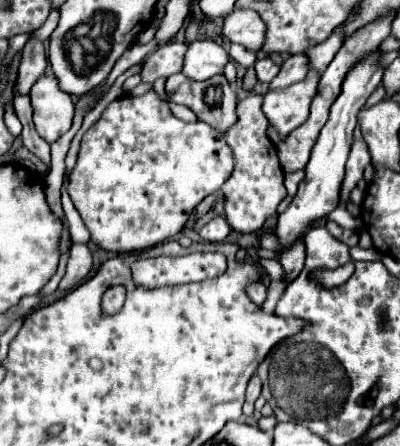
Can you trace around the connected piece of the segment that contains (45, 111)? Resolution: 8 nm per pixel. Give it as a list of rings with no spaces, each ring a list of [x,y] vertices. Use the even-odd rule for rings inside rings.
[[[44,75],[30,91],[34,107],[34,123],[38,135],[54,143],[72,127],[74,103],[68,93],[64,93],[54,75]]]

